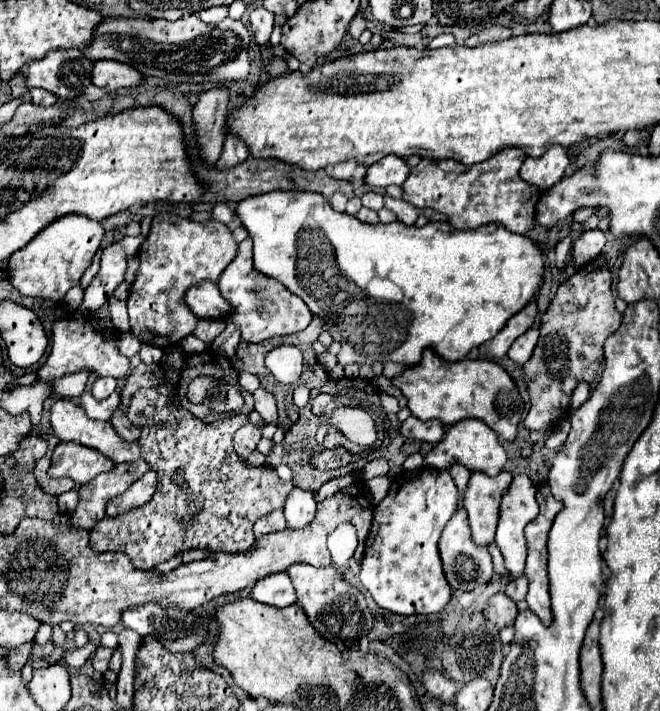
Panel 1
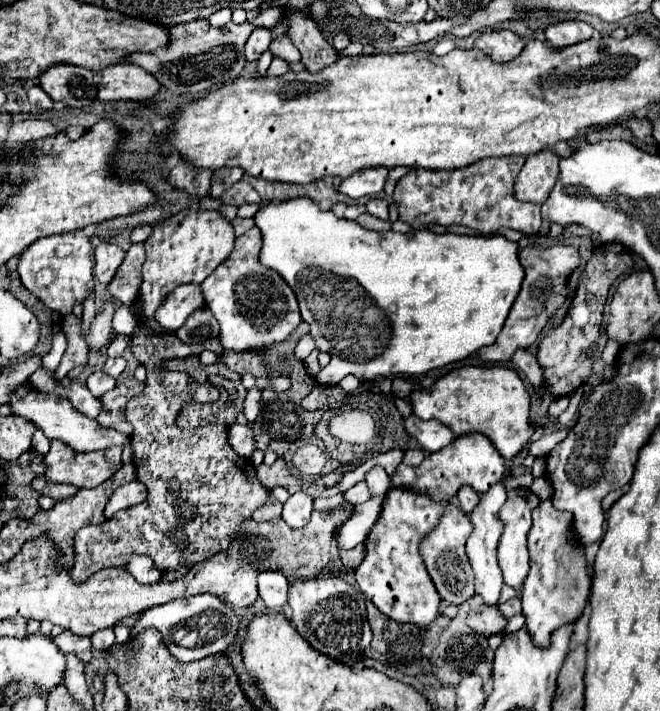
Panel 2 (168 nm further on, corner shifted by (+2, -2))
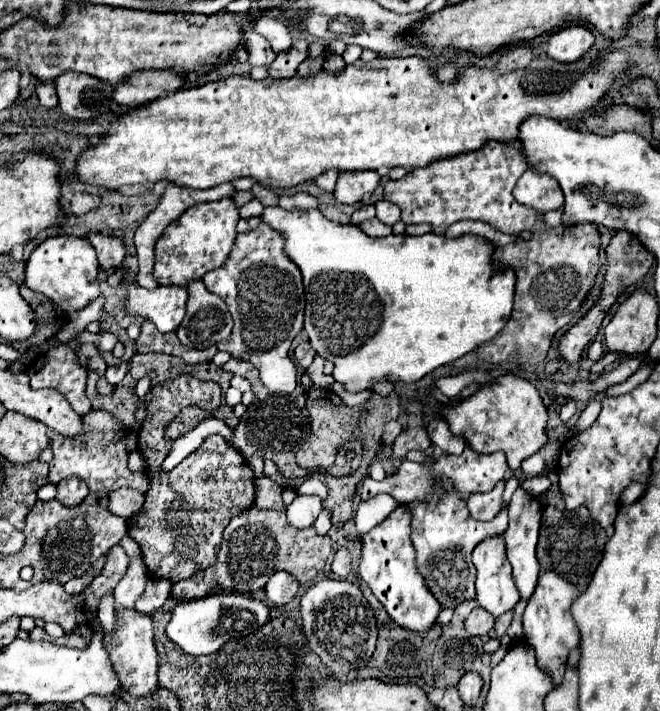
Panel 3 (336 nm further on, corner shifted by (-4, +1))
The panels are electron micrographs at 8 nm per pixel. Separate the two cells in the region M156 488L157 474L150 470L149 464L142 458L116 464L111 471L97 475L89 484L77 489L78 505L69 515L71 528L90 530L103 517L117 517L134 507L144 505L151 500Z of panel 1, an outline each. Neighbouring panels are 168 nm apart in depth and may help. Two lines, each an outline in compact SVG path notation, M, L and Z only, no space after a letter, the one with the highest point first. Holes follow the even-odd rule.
M142 458L119 463L111 471L101 473L89 484L80 486L78 505L69 515L71 528L90 530L106 517L106 505L117 495L127 491L131 484L149 472L149 464Z
M149 470L143 477L140 477L135 483L131 484L127 491L107 502L106 516L117 517L134 507L144 505L147 501L151 500L156 488L157 474L153 470Z

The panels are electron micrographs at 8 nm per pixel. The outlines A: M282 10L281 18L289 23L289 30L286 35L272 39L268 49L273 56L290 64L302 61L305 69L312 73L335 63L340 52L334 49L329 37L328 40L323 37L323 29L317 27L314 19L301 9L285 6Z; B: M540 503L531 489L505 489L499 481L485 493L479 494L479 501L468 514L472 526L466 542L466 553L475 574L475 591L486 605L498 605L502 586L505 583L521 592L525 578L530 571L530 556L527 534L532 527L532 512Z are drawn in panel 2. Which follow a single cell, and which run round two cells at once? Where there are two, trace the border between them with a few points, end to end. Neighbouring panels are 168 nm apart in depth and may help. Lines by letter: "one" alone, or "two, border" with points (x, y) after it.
A: two, border (286, 34), (298, 50), (302, 60)
B: two, border (507, 491), (504, 502), (498, 510), (502, 526), (495, 551), (504, 582)

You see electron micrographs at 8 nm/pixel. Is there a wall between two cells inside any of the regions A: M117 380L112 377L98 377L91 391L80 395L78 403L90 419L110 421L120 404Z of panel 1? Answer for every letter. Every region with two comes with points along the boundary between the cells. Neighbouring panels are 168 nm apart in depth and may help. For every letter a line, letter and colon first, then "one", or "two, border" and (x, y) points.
A: two, border (90, 391), (98, 399), (105, 398), (112, 392), (117, 391)

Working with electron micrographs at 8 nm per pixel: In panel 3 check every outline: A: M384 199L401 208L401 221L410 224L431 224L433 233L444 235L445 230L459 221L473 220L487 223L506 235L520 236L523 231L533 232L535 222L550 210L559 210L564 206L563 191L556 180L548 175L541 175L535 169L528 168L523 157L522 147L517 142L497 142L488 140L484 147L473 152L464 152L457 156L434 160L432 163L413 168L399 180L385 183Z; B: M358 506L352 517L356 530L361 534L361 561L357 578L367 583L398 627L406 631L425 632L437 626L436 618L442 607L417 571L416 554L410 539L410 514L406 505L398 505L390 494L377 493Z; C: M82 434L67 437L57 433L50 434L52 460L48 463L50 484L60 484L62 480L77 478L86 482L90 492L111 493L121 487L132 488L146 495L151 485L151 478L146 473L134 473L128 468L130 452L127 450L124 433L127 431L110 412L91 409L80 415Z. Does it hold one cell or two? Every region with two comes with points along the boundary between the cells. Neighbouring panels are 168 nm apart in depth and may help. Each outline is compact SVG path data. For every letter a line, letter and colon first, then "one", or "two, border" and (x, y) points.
A: two, border (528, 169), (516, 180), (511, 192), (519, 203), (532, 207), (539, 216)
B: two, border (398, 507), (369, 531), (361, 534)
C: one

